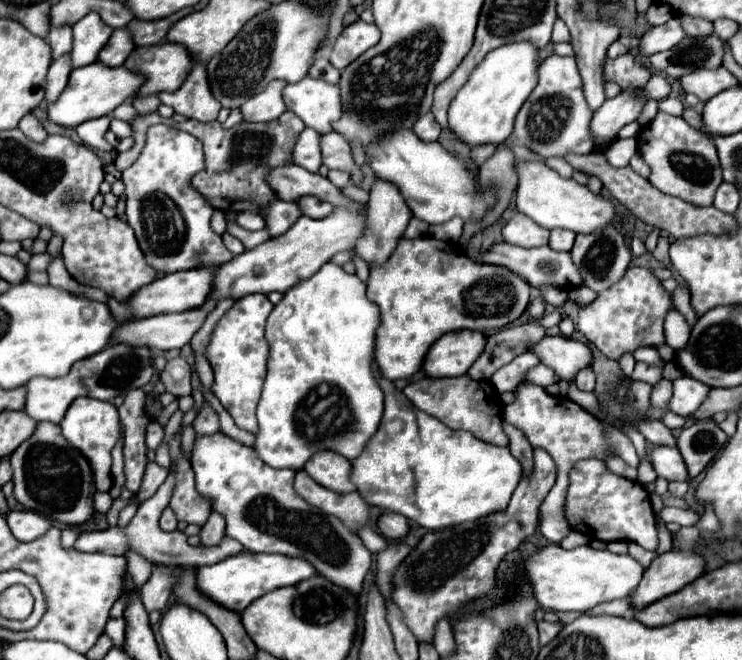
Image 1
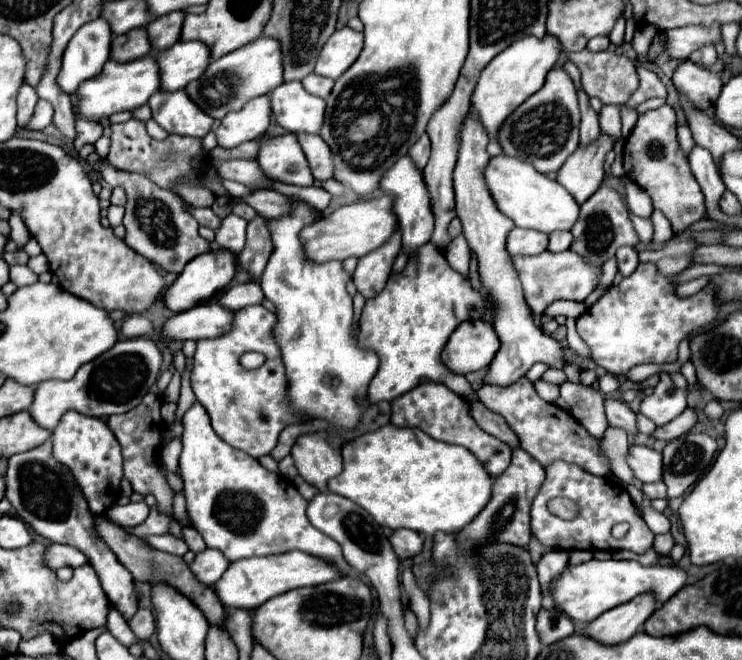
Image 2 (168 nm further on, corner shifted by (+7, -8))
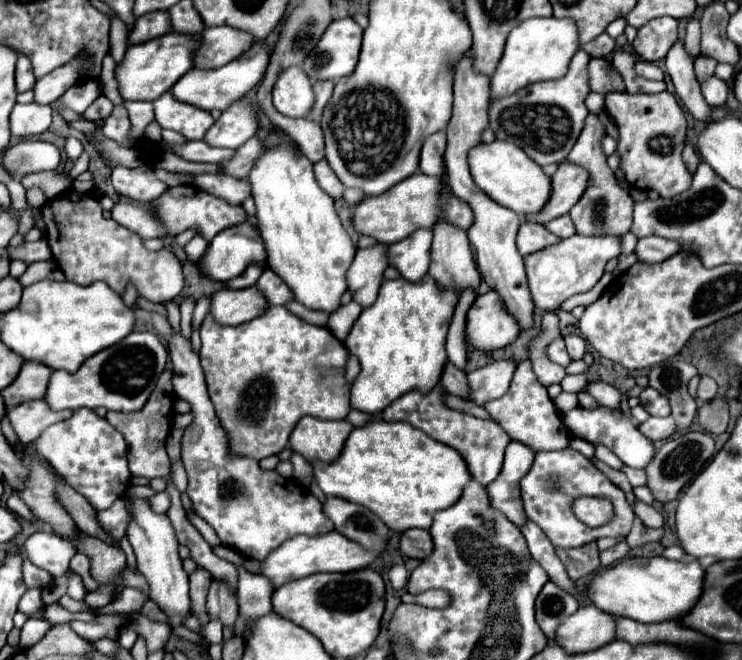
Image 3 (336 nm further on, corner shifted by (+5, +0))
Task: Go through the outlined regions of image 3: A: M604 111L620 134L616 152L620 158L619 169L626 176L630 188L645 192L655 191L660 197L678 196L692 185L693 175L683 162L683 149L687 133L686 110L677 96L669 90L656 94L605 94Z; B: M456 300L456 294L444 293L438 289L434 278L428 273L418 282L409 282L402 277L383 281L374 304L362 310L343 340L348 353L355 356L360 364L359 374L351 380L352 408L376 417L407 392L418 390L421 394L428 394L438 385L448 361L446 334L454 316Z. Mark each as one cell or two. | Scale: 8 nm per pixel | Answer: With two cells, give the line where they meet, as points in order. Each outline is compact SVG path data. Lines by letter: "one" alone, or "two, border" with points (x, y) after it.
A: one
B: one

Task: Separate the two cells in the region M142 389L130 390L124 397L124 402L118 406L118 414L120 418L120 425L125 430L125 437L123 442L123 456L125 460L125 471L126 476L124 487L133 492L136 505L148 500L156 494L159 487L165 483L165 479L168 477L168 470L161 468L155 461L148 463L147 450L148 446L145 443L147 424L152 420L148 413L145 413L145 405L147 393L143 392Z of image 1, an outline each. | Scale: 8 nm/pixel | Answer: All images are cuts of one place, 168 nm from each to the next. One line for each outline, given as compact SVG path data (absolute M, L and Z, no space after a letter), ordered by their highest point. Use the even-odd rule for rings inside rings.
M142 389L130 390L124 402L118 406L120 425L125 430L123 456L126 476L124 487L134 494L140 490L144 472L148 464L145 443L147 424L152 420L145 413L147 393Z
M151 461L147 464L143 481L141 483L140 490L134 495L136 505L148 500L156 494L159 487L165 483L165 479L168 477L168 470L161 468L155 461Z

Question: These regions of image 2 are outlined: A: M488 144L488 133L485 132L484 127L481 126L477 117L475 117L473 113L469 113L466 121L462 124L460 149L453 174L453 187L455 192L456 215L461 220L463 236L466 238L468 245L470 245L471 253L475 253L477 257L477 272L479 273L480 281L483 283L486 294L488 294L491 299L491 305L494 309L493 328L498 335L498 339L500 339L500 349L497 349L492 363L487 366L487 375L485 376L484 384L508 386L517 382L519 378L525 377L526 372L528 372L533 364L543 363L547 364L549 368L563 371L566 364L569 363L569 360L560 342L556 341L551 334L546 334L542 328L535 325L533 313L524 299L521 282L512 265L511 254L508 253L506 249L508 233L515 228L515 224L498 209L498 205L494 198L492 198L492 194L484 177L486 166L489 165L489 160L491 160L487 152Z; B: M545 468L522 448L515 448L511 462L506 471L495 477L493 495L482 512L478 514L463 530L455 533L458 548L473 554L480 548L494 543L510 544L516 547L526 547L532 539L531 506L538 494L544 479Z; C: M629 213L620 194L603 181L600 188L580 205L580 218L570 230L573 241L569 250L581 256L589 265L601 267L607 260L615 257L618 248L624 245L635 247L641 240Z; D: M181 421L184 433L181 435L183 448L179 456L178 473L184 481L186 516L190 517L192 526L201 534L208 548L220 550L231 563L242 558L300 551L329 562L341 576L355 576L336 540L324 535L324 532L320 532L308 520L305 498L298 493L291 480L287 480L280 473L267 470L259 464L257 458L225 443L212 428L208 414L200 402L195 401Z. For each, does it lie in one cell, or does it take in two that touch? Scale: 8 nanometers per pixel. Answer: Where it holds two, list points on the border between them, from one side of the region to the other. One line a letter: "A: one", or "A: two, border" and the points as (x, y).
A: one
B: one
C: one
D: one

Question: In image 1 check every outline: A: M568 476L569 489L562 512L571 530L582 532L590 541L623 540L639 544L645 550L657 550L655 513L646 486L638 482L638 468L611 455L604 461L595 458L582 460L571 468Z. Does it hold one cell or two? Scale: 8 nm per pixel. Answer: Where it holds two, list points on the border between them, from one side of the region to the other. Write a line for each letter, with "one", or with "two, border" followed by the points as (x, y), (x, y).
A: two, border (604, 460), (606, 467), (610, 471), (637, 481)

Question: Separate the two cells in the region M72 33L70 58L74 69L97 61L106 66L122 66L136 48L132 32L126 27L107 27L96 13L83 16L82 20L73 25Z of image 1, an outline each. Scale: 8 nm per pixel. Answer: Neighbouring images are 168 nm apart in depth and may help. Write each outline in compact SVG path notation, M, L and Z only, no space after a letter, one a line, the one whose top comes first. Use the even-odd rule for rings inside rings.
M90 13L73 25L72 33L70 58L75 69L98 61L99 53L107 45L113 29L107 27L98 14Z
M125 28L113 29L113 33L107 41L107 45L101 49L98 62L106 66L122 66L133 49L136 48L135 41L132 41L132 32Z

